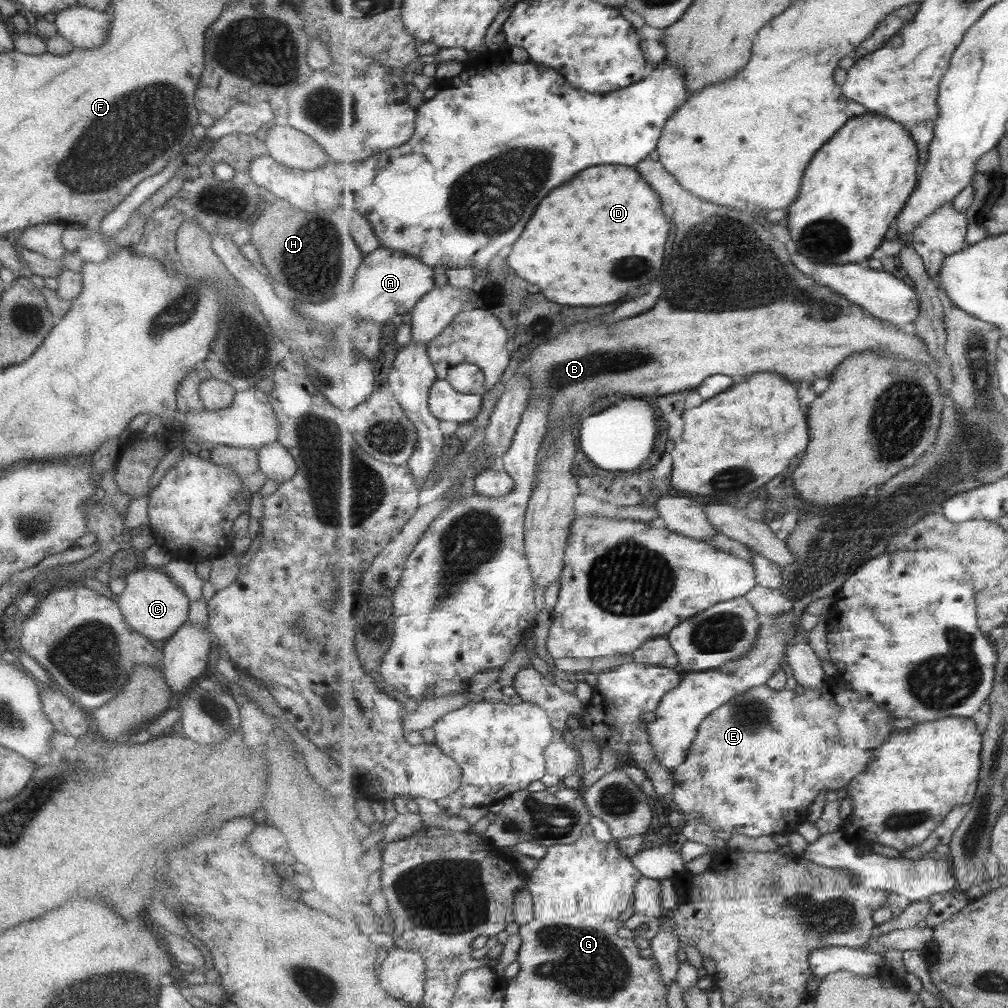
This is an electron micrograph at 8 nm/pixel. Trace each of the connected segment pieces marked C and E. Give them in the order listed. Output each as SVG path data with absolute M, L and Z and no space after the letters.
M161 569L135 570L124 577L125 587L118 596L120 613L125 622L149 640L168 639L188 617L190 600Z
M840 674L826 677L823 689L819 691L806 691L804 694L797 694L797 692L790 689L777 691L776 689L771 689L768 684L765 684L733 698L728 704L721 706L716 712L713 712L701 724L701 736L696 736L697 748L692 748L693 756L689 756L687 762L681 764L681 767L677 767L672 774L674 776L675 788L669 797L670 806L682 811L687 820L703 820L715 832L725 832L731 835L745 834L745 836L751 836L751 838L775 836L779 835L779 832L784 834L795 833L800 824L807 822L809 808L815 802L817 794L823 788L828 791L845 790L852 783L852 780L869 765L869 760L873 758L877 748L885 744L888 741L889 735L895 731L891 724L897 718L889 713L889 710L885 709L881 704L861 696L860 693L853 689L841 690L838 682L841 680L838 680L838 677L841 677Z

